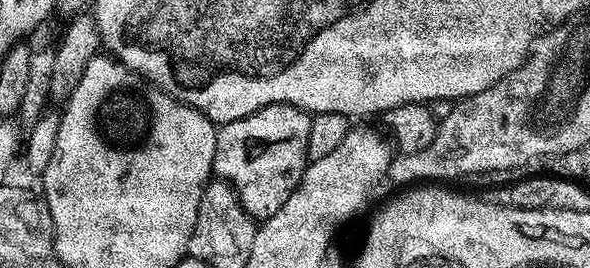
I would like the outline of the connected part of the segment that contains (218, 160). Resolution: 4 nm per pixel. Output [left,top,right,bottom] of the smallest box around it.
[213,103,311,221]

